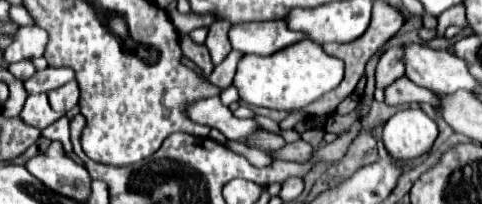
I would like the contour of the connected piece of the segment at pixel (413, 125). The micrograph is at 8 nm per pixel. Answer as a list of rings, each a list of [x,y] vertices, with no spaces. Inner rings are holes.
[[[407,108],[385,122],[383,144],[393,158],[419,158],[431,150],[437,134],[437,124],[423,108]]]

